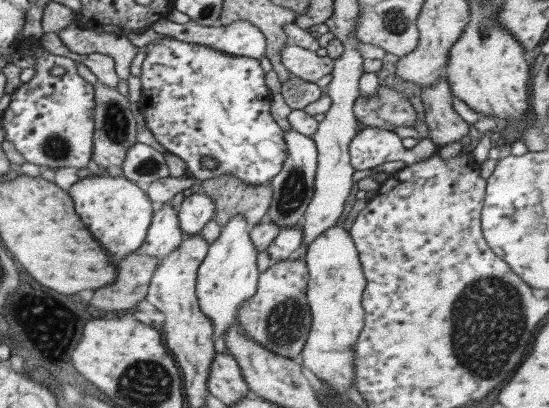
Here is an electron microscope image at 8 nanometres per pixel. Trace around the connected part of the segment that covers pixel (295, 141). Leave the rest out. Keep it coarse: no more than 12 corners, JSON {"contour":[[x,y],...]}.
{"contour":[[283,131],[286,156],[264,218],[300,224],[313,194],[316,147]]}

